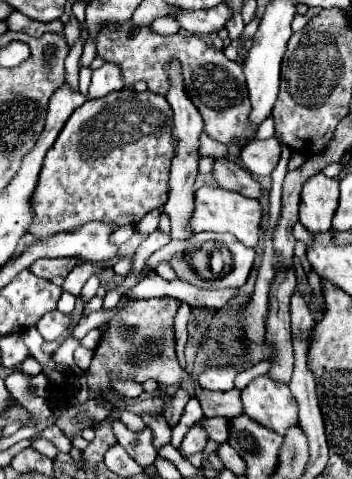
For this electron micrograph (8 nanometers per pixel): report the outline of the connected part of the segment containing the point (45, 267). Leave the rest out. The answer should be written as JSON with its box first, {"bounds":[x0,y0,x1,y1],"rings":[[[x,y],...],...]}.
{"bounds":[29,257,79,279],"rings":[[[67,257],[67,259],[37,259],[29,271],[39,275],[39,277],[45,277],[45,279],[53,279],[57,275],[61,277],[67,277],[67,273],[79,263],[79,259],[75,257]]]}

